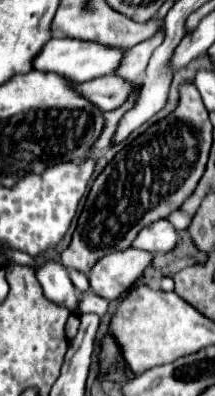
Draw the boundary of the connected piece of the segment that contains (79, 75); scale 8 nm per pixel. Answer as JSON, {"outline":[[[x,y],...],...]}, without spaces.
{"outline":[[[53,36],[53,40],[49,40],[43,46],[43,52],[39,52],[39,56],[35,56],[33,70],[53,72],[53,74],[59,74],[59,76],[63,76],[71,82],[87,82],[87,80],[93,80],[97,76],[113,74],[119,60],[121,60],[121,54],[123,54],[121,50],[107,48],[107,46],[101,46],[101,44],[71,40],[71,38],[65,38],[65,36]]]}

